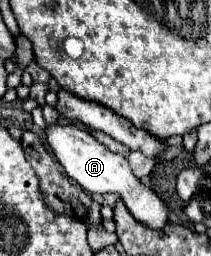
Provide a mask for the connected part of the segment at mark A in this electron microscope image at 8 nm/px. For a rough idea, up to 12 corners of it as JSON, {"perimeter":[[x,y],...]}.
{"perimeter":[[47,126],[57,160],[89,194],[115,192],[151,230],[169,208],[87,130]]}

